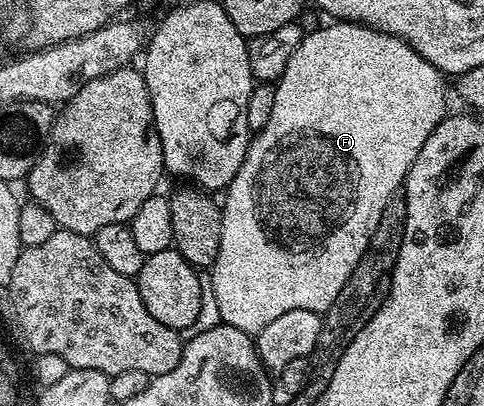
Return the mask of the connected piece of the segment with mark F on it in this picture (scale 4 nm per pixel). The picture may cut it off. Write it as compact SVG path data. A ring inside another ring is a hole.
M329 22L326 28L306 31L302 35L295 54L291 54L291 62L287 62L280 80L276 81L275 104L267 124L250 139L243 166L239 166L239 174L235 174L235 178L223 192L225 200L221 204L219 254L211 269L211 287L219 306L222 324L230 324L235 326L235 330L256 334L263 330L263 326L267 326L267 322L279 318L279 314L287 314L287 310L311 310L322 314L328 310L331 302L339 298L343 286L347 286L351 270L359 266L359 258L363 258L363 254L369 249L375 226L379 226L379 218L391 194L404 185L409 167L415 162L419 150L423 150L423 142L427 142L431 130L435 130L435 126L439 126L439 122L445 119L445 81L443 73L421 57L406 40L369 28L365 24Z

